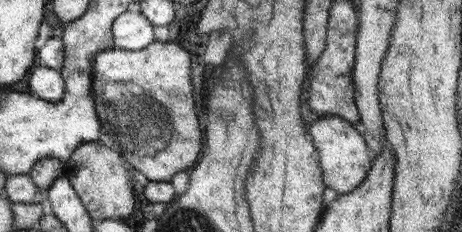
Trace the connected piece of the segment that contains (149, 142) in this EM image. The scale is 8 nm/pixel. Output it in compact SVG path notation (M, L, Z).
M152 42L146 48L142 50L127 51L122 49L108 49L102 52L98 52L94 56L93 68L92 68L92 90L94 95L95 109L102 122L102 130L100 132L99 142L116 150L122 154L131 167L135 170L139 170L150 181L145 186L145 197L152 203L163 202L170 203L173 201L176 193L172 186L171 180L174 178L174 174L180 171L186 170L186 168L192 168L194 162L197 162L199 155L202 152L202 130L200 130L200 122L194 109L194 98L192 96L192 78L190 77L190 52L178 46L178 44L168 44L168 42Z

